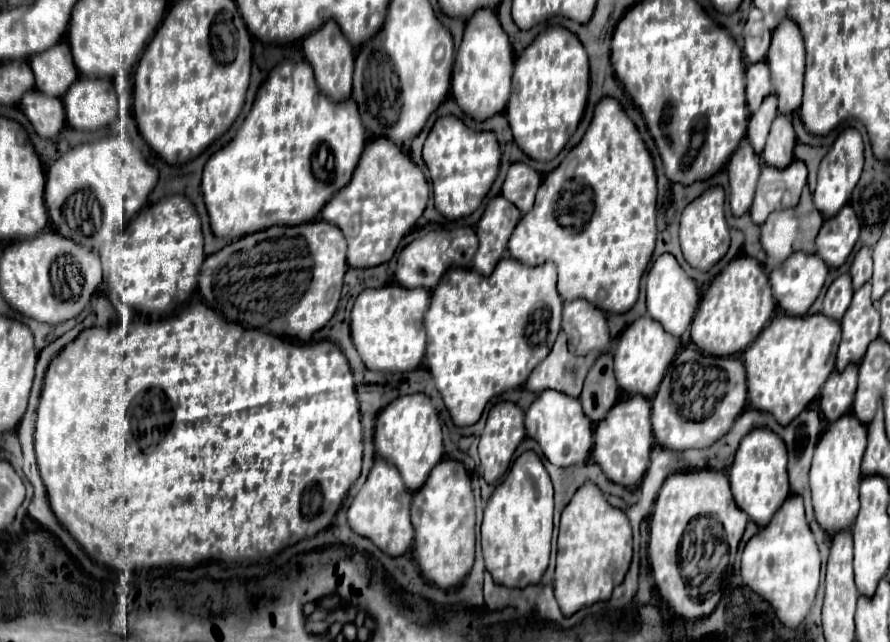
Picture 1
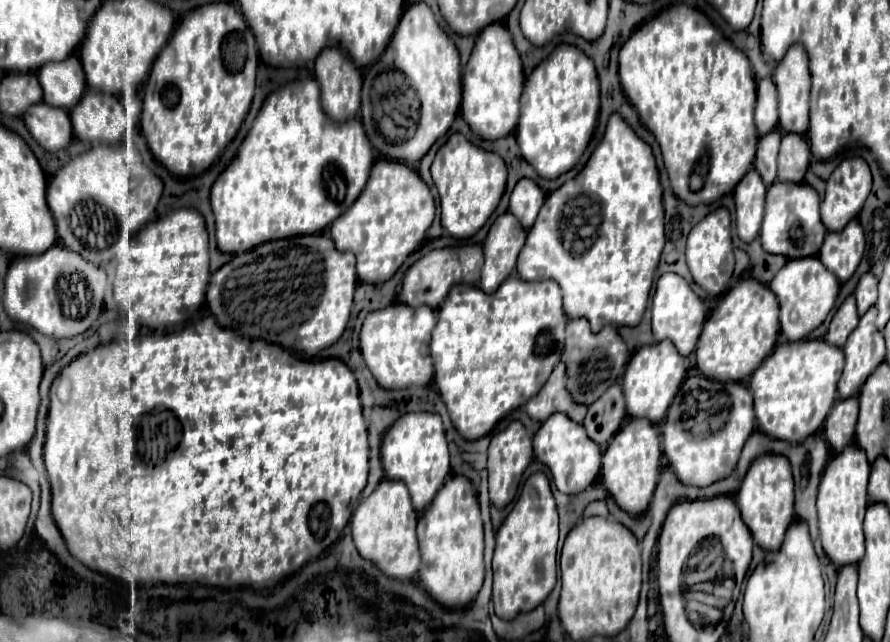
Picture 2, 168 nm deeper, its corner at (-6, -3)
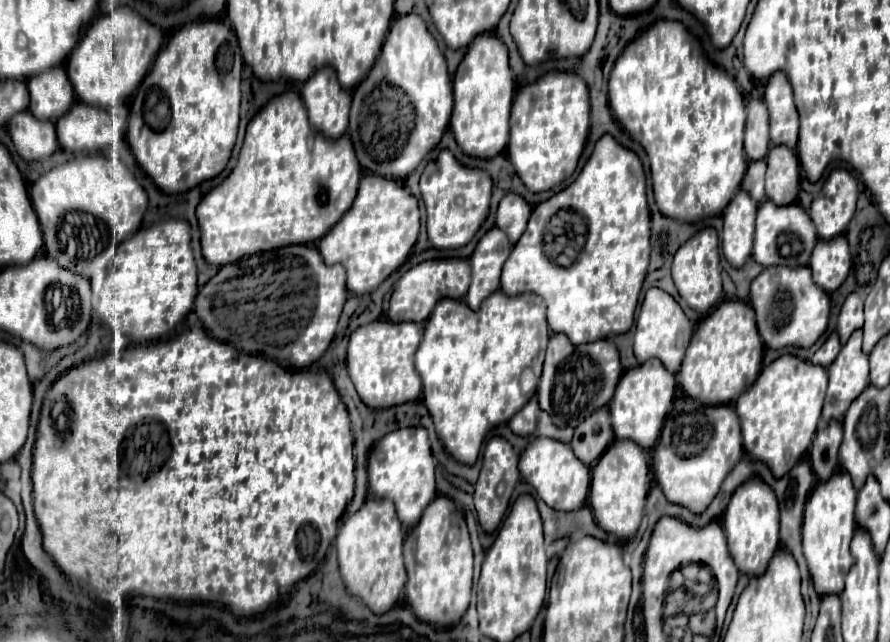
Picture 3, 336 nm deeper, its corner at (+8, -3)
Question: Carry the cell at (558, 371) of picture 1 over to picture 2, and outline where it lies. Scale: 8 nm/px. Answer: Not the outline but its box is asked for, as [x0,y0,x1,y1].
[526,360,588,422]

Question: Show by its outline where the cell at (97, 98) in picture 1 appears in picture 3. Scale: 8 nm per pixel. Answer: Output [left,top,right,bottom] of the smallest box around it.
[56,102,110,150]

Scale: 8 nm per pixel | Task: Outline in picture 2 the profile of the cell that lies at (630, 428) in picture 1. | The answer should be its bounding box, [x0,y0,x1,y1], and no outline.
[600,418,660,514]

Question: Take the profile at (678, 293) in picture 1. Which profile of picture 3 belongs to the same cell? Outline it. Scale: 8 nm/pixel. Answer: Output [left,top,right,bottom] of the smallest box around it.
[634,288,692,372]

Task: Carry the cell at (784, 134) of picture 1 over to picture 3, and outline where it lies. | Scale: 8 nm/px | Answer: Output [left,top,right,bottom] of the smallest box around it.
[766,146,800,206]

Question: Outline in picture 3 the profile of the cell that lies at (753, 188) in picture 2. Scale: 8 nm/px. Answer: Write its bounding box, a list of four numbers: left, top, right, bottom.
[722,190,756,268]

